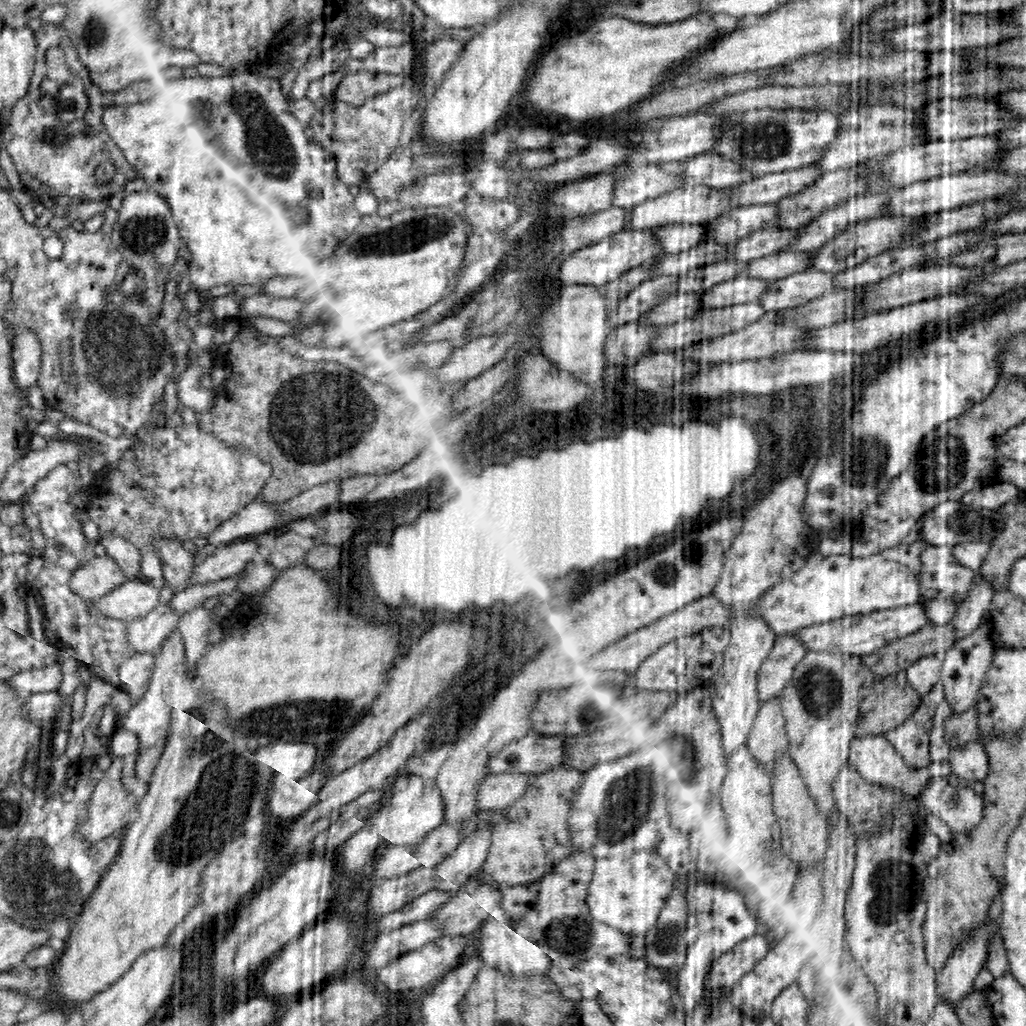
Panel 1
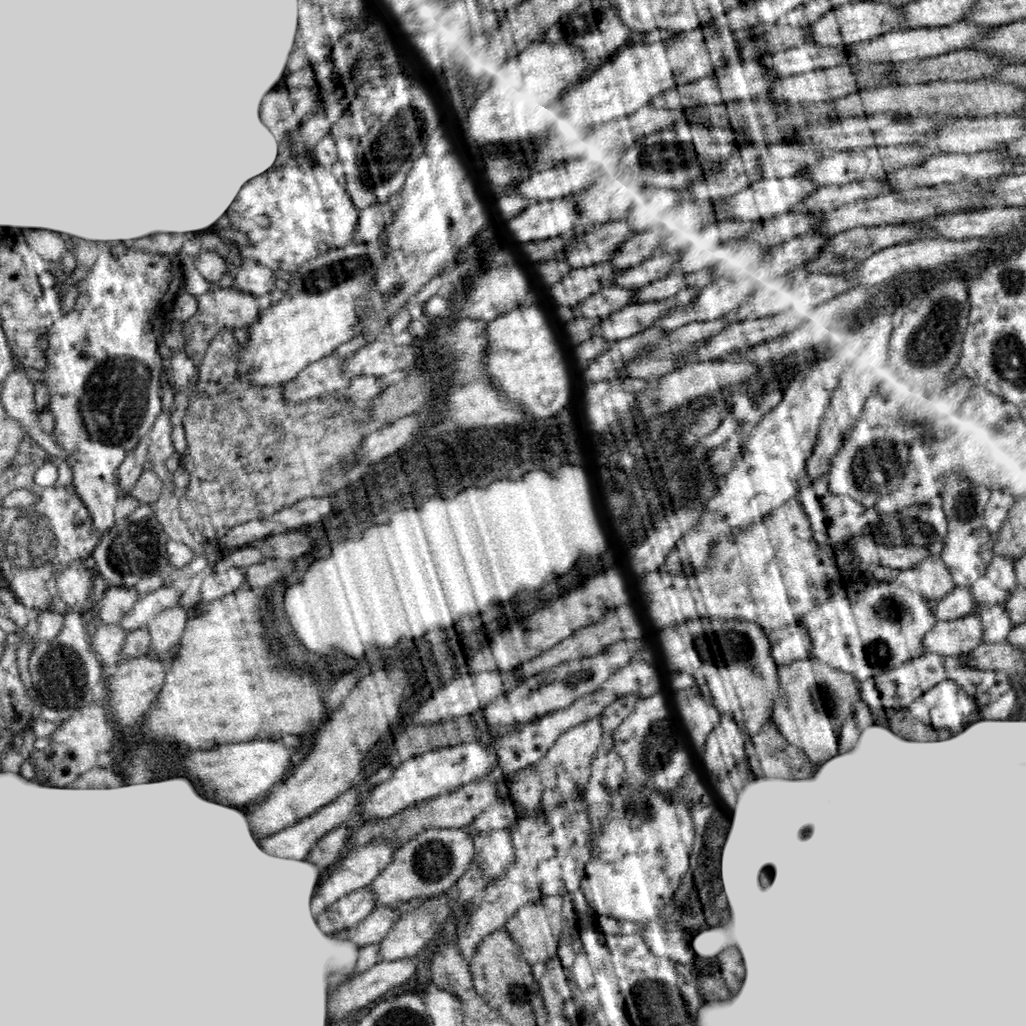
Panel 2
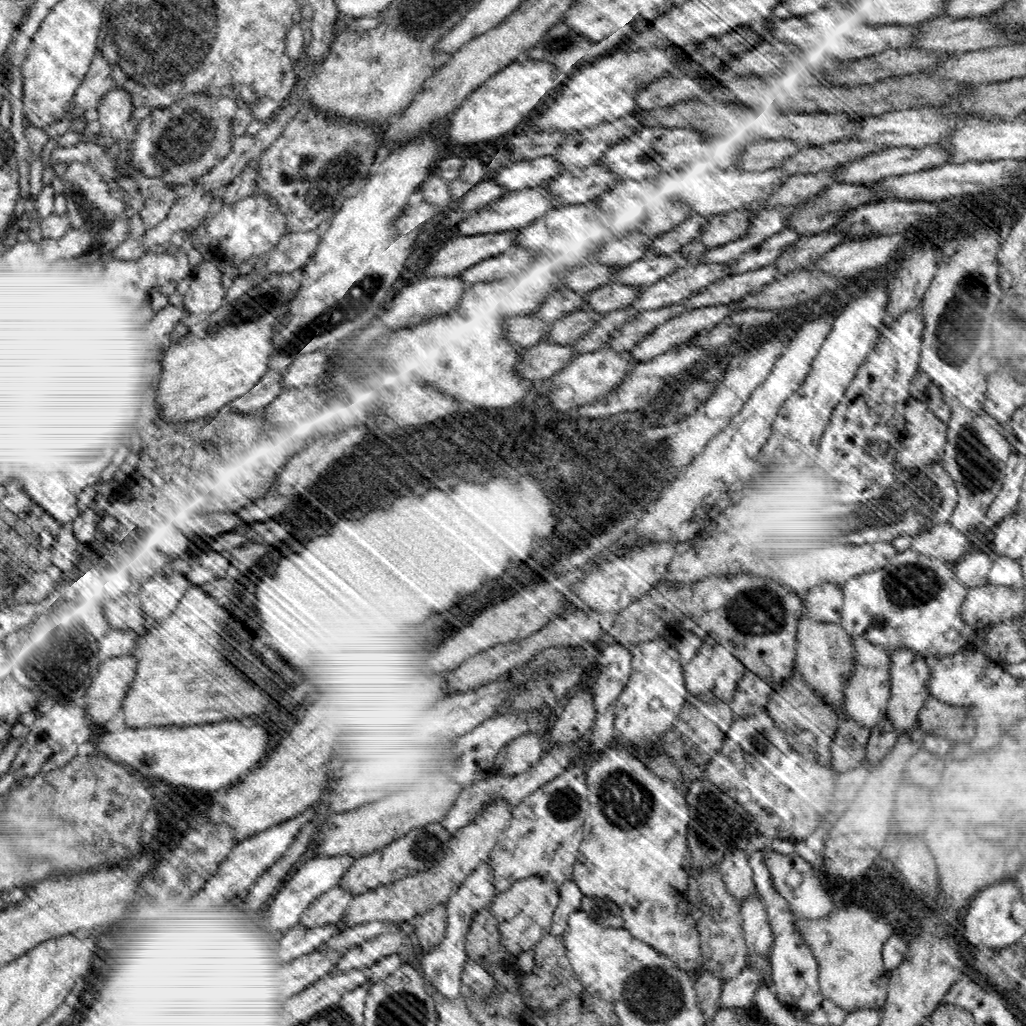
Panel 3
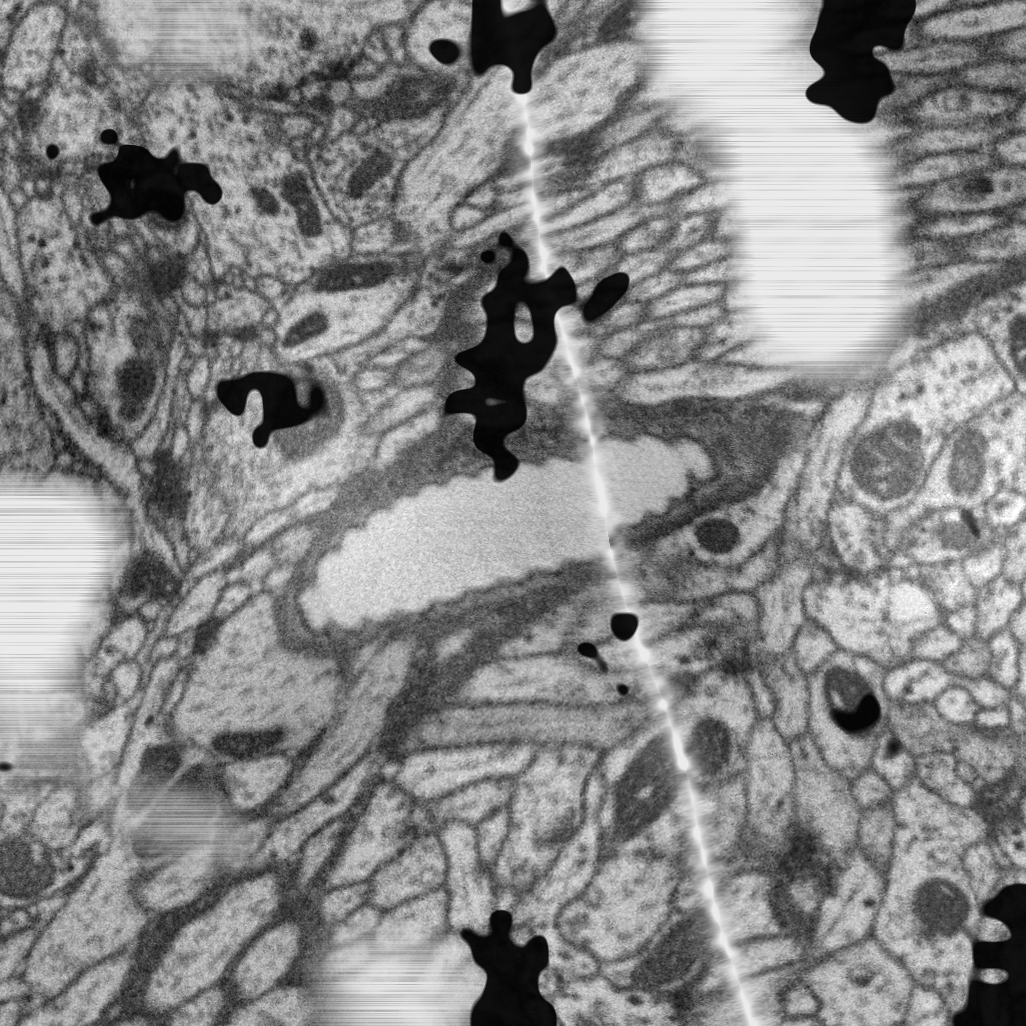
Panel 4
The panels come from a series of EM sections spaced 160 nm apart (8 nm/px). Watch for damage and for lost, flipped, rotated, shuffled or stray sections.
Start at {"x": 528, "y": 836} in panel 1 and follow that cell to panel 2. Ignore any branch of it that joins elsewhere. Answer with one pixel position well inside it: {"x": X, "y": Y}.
{"x": 565, "y": 772}

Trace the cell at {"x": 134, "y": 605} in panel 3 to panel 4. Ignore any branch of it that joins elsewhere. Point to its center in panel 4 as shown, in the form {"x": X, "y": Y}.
{"x": 197, "y": 608}

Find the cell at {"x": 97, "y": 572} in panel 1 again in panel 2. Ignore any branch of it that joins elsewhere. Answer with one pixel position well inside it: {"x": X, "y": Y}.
{"x": 75, "y": 586}

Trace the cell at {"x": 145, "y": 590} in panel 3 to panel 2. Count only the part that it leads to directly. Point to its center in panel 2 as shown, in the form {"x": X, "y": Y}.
{"x": 167, "y": 628}

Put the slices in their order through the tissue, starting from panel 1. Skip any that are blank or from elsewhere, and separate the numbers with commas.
1, 4, 2, 3

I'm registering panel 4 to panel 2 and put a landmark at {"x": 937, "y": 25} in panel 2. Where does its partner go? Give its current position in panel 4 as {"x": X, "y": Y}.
{"x": 924, "y": 11}

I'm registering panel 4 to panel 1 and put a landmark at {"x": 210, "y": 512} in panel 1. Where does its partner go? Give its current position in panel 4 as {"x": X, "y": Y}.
{"x": 216, "y": 531}

